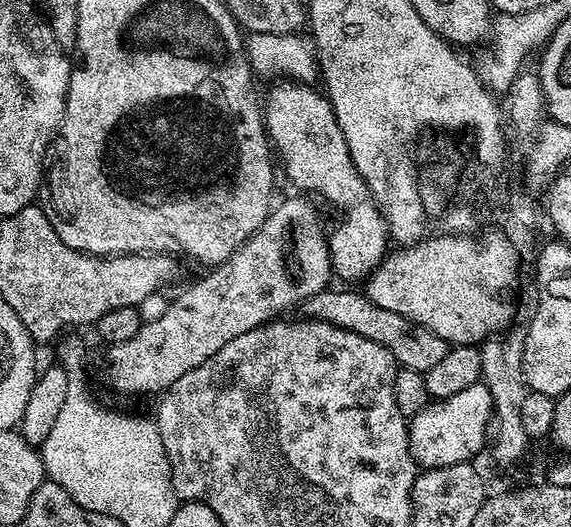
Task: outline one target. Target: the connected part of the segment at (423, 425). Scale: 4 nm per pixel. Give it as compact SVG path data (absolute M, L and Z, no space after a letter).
M479 383L466 390L458 392L457 395L448 395L443 401L431 400L414 417L409 418L408 430L410 436L410 454L414 457L415 466L422 469L439 469L449 465L461 465L473 462L474 456L482 449L486 441L486 428L491 428L494 412L494 396L485 383Z

